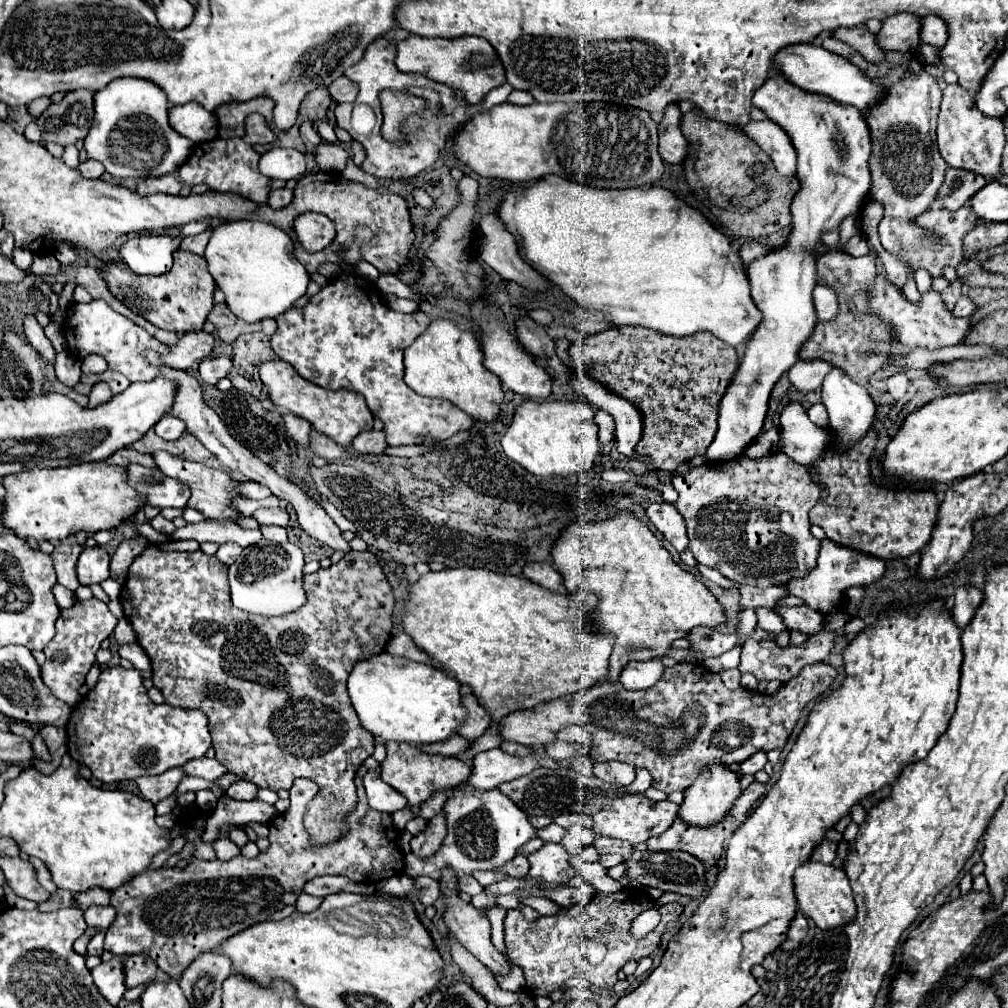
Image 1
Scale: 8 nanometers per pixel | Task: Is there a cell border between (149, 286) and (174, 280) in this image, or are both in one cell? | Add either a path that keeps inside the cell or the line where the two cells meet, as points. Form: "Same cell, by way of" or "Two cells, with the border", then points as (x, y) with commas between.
Same cell, by way of (149, 287)

